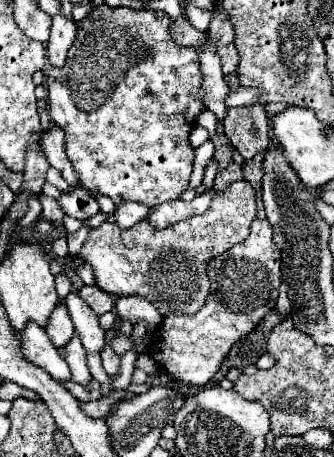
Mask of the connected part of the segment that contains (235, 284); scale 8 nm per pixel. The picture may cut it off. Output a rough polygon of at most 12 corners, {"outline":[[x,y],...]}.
{"outline":[[254,219],[206,265],[194,315],[154,333],[156,363],[206,385],[278,299],[280,249]]}

